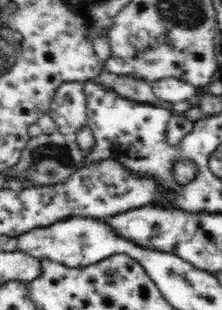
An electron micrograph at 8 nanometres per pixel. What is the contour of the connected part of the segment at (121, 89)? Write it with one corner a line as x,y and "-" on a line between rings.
101,72
90,82
94,85
109,87
116,91
121,97
131,99
141,103
152,103
159,107
167,107
165,102
161,102
155,97
153,88
149,81
141,77
132,77
132,75
117,75
111,72

